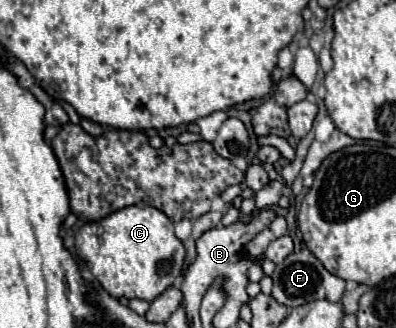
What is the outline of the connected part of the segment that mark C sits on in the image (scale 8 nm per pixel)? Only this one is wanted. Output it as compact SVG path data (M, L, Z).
M125 207L101 221L85 223L75 235L75 253L113 297L153 301L183 273L185 247L173 233L173 221L155 207Z

